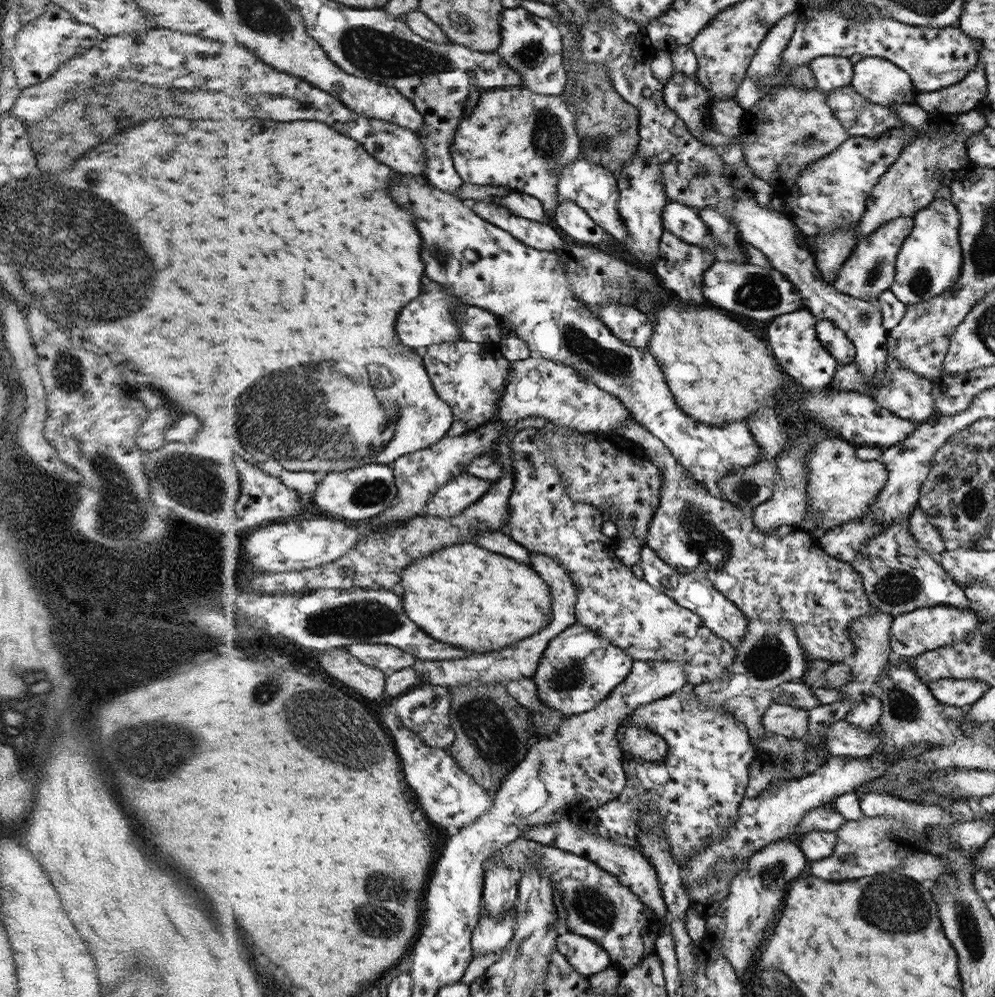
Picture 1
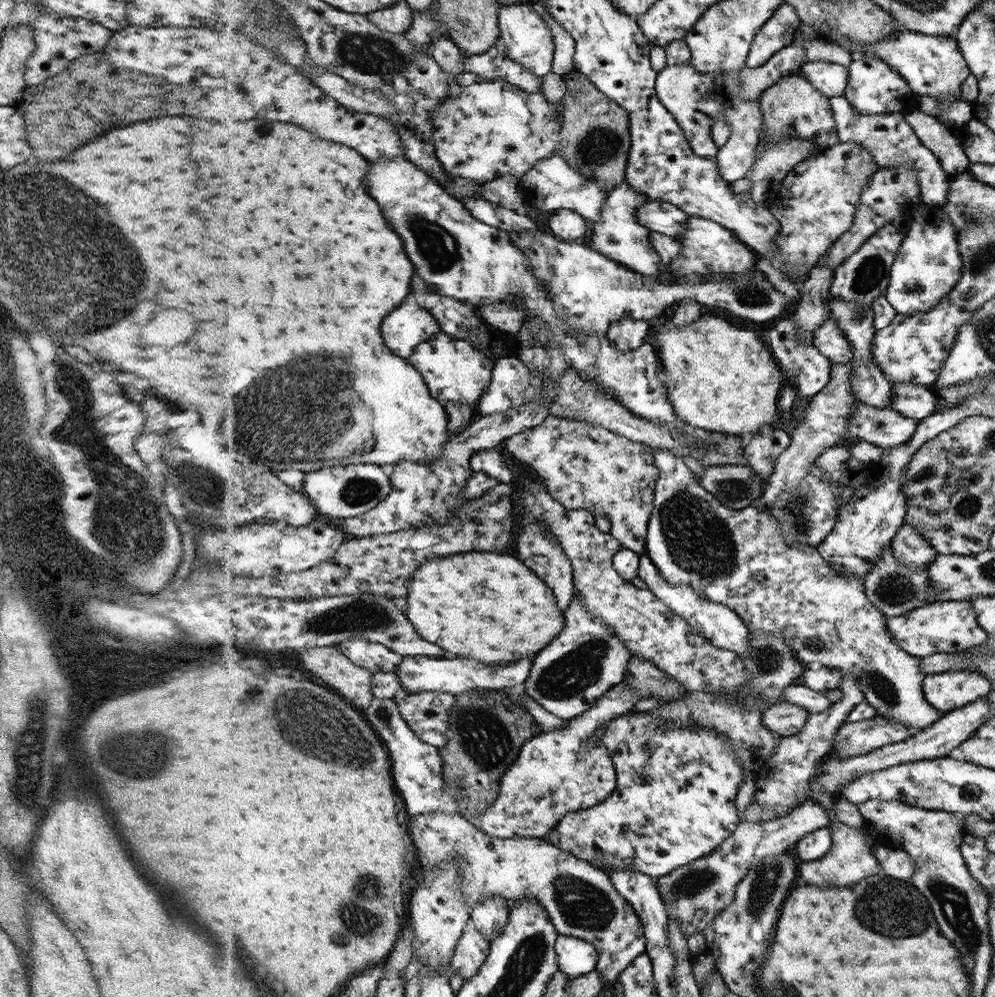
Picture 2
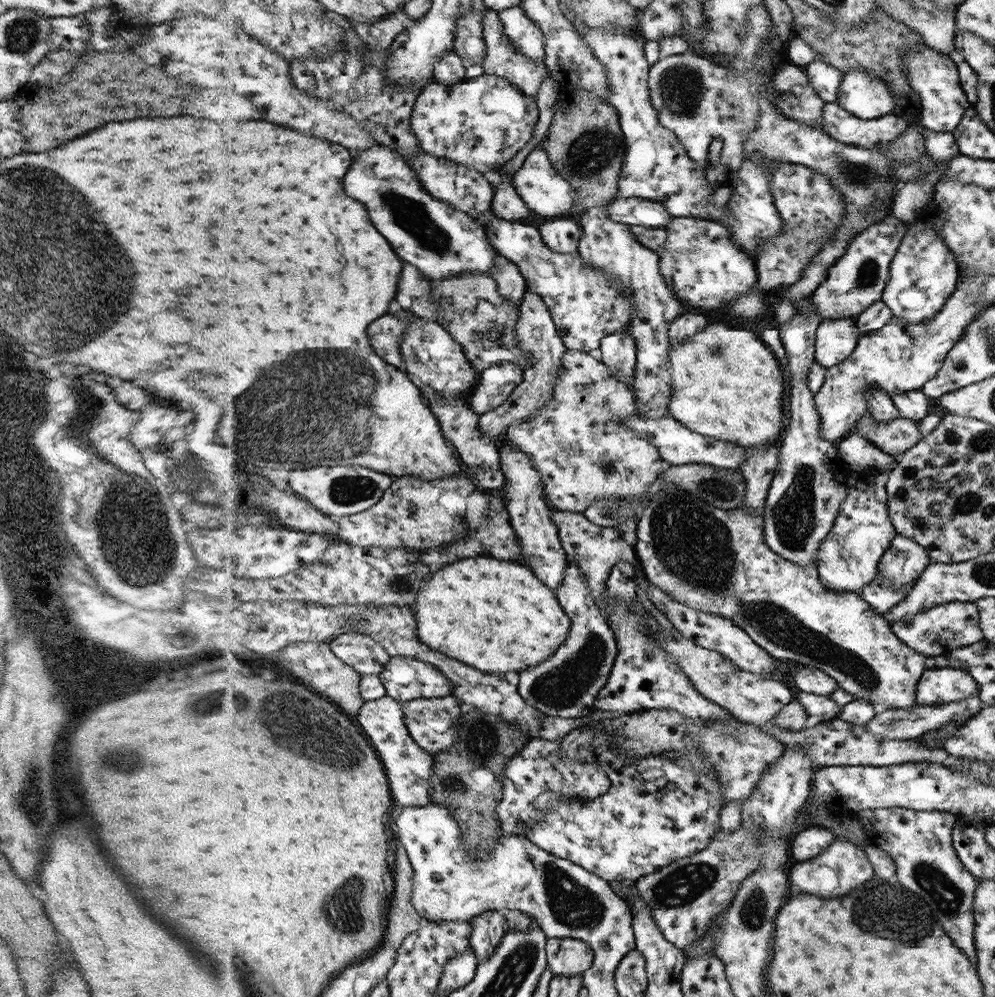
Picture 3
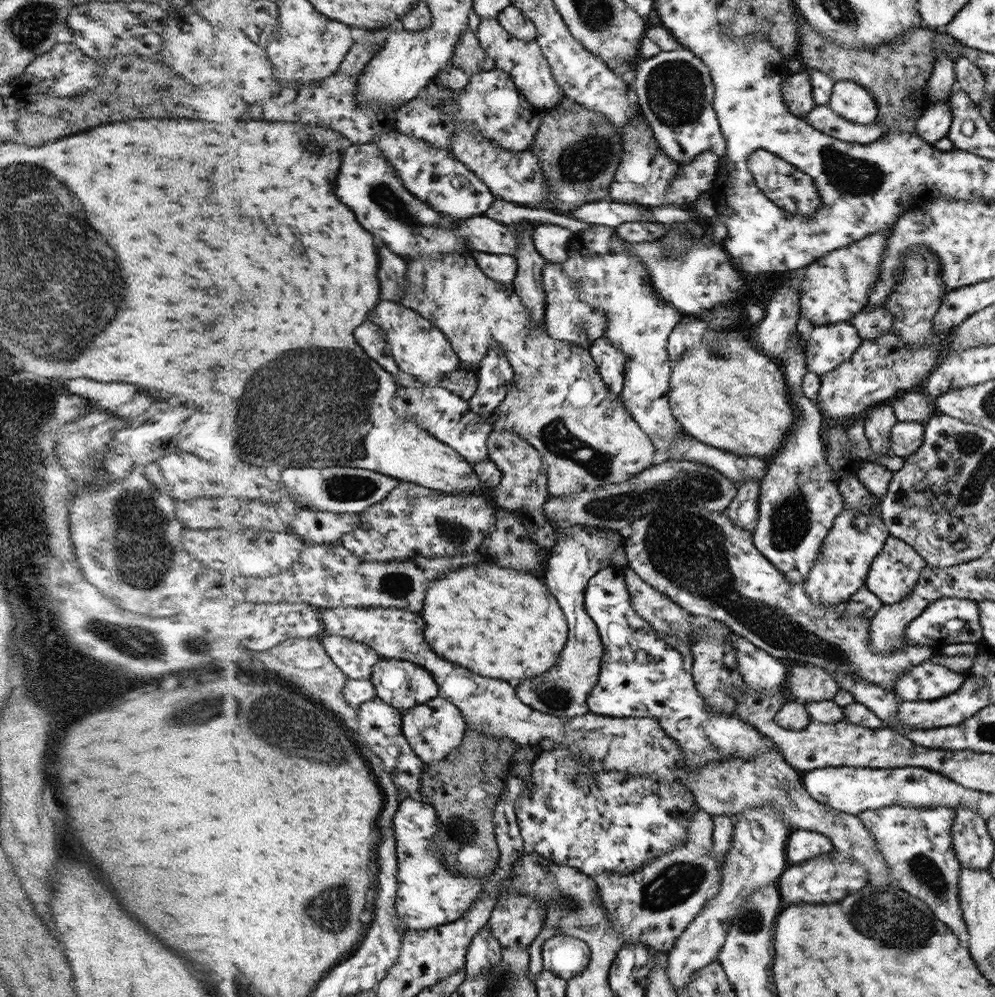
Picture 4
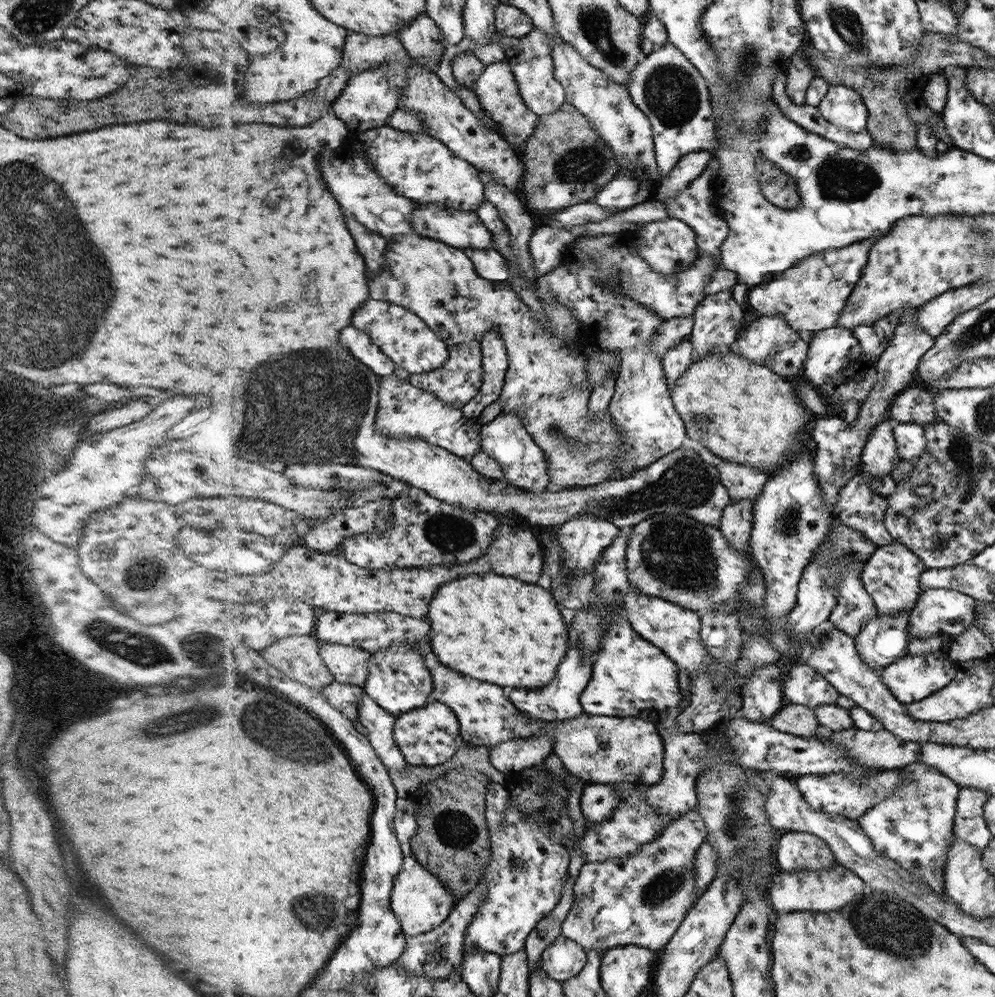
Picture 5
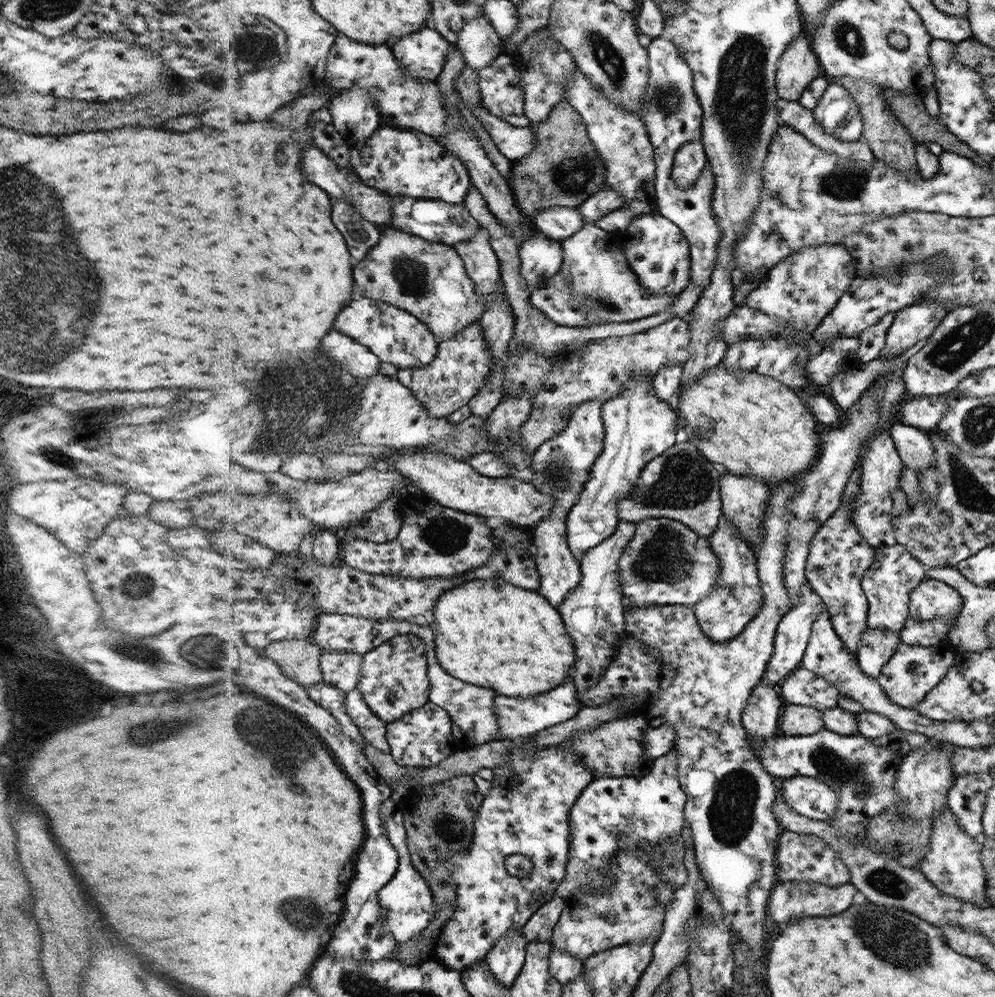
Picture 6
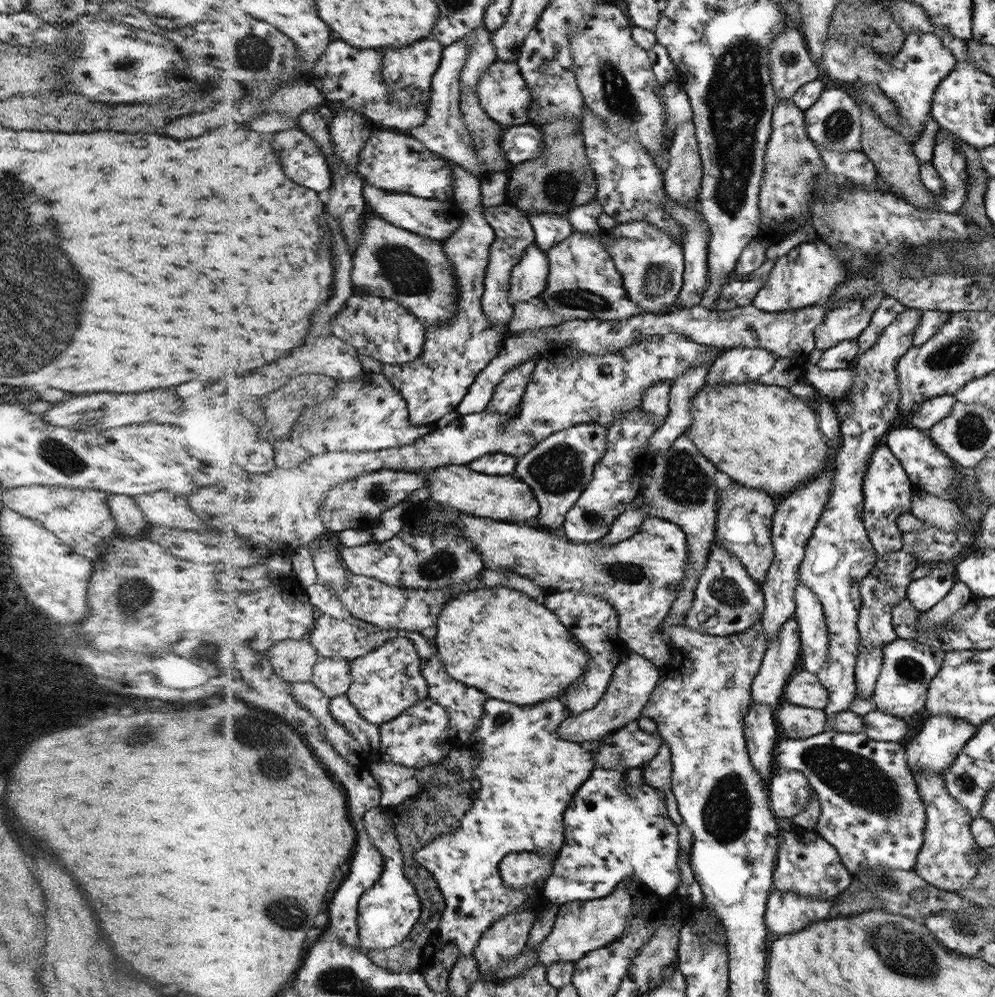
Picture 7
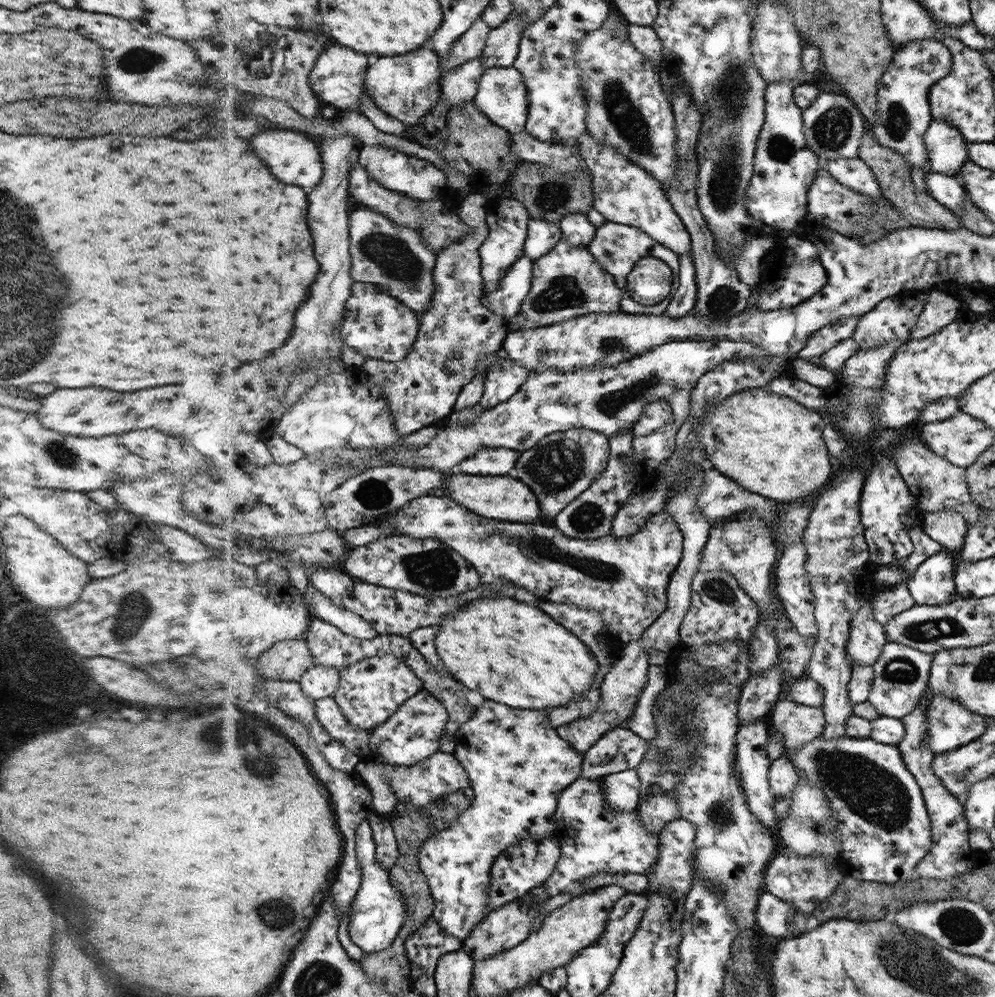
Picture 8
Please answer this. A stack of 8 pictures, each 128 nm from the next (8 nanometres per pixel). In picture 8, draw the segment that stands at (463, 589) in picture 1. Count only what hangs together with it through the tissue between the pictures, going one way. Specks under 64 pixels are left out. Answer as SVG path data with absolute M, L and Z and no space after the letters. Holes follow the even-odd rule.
M488 598L472 602L472 606L468 610L462 610L458 618L447 618L443 622L436 642L440 656L454 681L462 683L471 691L480 692L488 700L502 702L512 708L544 710L564 706L574 700L574 696L590 690L598 672L596 657L574 634L570 634L542 610L516 602L512 598Z

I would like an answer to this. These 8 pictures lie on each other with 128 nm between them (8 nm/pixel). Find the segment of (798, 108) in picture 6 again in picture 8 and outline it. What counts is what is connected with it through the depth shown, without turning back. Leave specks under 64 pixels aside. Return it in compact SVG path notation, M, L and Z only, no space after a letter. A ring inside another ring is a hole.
M859 156L823 161L823 164L840 184L847 186L850 190L871 198L883 198L882 187L874 171Z

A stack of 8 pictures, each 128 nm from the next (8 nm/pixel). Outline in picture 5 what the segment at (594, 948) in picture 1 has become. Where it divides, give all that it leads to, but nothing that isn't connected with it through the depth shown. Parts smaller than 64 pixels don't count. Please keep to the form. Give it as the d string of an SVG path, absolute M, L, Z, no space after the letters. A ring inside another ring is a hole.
M559 935L541 954L540 965L544 972L560 981L576 976L587 963L587 952L573 940Z

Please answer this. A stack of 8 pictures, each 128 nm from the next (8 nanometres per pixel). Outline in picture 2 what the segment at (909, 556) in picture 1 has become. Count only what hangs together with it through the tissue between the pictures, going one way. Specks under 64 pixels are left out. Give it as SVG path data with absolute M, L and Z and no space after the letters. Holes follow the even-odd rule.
M891 545L883 549L883 554L873 566L873 571L865 578L865 590L867 597L883 611L887 618L900 616L928 602L936 602L937 595L931 588L927 568L902 566L895 560Z

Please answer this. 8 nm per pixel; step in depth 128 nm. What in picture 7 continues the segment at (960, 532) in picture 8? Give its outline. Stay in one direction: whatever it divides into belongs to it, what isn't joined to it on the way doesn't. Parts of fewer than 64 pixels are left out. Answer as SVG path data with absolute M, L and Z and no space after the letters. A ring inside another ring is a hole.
M923 490L913 491L910 514L946 532L960 530L967 522L967 516L954 500L938 498Z

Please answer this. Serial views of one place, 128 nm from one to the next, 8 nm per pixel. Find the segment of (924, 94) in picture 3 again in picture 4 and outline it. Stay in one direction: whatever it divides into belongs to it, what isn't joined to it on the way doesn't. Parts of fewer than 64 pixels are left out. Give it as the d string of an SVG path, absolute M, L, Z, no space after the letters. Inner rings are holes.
M950 98L946 102L927 102L923 113L916 121L918 135L933 145L949 133L953 121Z

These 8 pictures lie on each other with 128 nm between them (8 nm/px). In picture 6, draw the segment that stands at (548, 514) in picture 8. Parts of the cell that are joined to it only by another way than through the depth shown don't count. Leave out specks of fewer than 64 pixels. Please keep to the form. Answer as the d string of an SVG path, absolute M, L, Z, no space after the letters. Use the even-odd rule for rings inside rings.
M601 400L585 402L576 408L565 430L562 430L550 441L543 442L533 452L529 470L532 482L544 494L550 494L555 498L555 508L552 514L544 517L534 530L534 559L539 573L539 590L544 598L552 598L552 606L560 606L564 597L578 586L581 579L581 566L572 555L567 545L566 519L570 508L579 499L586 481L589 479L589 472L594 461L600 456L603 449L603 436L605 427L601 417Z

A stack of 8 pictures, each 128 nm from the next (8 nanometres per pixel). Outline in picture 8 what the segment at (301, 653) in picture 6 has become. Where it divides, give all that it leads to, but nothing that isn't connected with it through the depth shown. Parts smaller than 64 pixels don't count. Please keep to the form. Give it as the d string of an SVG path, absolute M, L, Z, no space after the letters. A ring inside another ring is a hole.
M306 637L277 642L254 662L268 679L298 682L317 664Z

